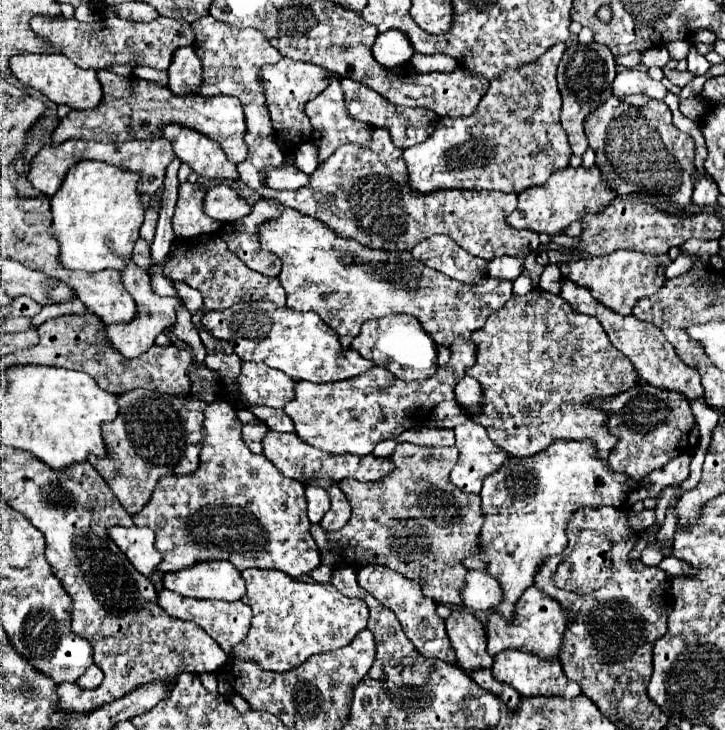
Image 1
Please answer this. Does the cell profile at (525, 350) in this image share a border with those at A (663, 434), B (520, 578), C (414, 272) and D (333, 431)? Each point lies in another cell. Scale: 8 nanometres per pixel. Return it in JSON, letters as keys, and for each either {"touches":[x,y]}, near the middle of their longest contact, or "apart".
{"A":{"touches":[606,416]},"B":{"touches":[566,440]},"C":{"touches":[490,315]},"D":{"touches":[476,355]}}

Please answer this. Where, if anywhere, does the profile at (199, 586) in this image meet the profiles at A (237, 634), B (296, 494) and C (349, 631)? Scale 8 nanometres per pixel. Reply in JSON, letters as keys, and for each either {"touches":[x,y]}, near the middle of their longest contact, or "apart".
{"A":{"touches":[200,598]},"B":{"touches":[206,561]},"C":{"touches":[245,585]}}

